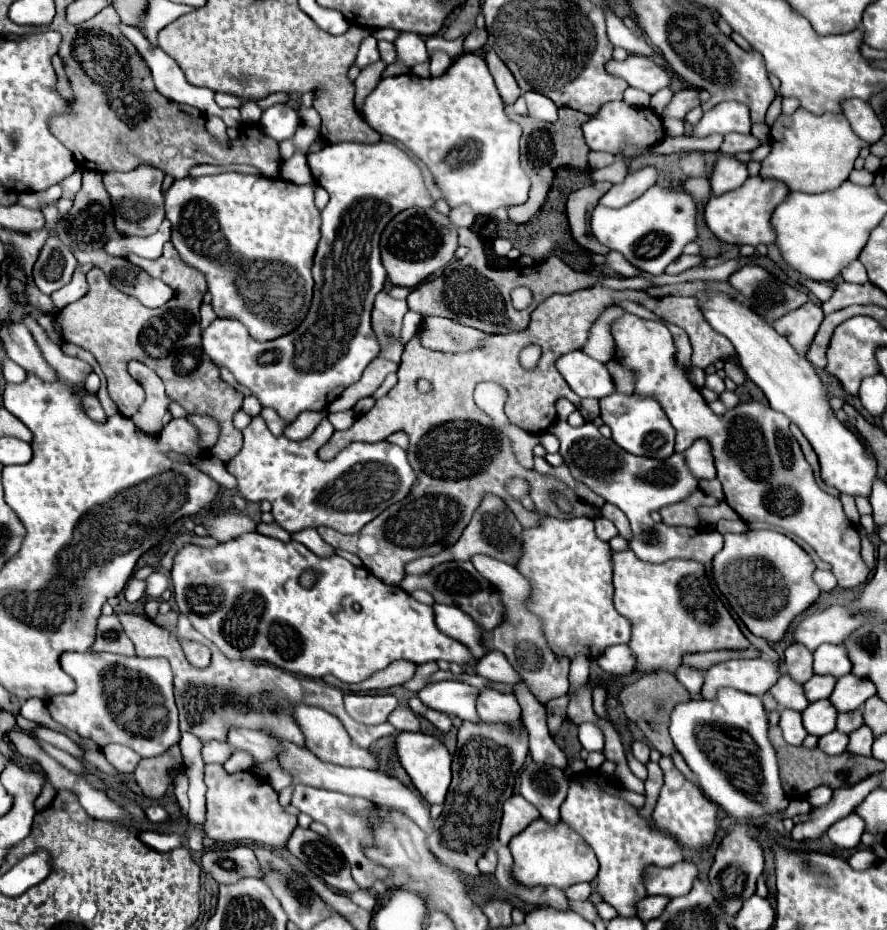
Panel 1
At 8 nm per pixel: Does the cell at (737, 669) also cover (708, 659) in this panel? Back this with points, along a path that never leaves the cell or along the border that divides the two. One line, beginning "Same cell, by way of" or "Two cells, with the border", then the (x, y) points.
Two cells, with the border (703, 674), (711, 666), (727, 660), (764, 657)

